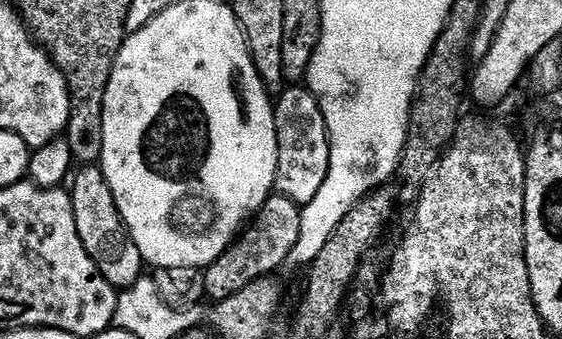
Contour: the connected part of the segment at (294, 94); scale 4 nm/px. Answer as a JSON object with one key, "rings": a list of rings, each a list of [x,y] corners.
{"rings":[[[286,89],[273,102],[274,131],[278,154],[276,155],[276,175],[273,192],[279,197],[287,197],[298,206],[316,199],[324,179],[328,179],[330,166],[330,136],[326,130],[324,117],[309,89]]]}

